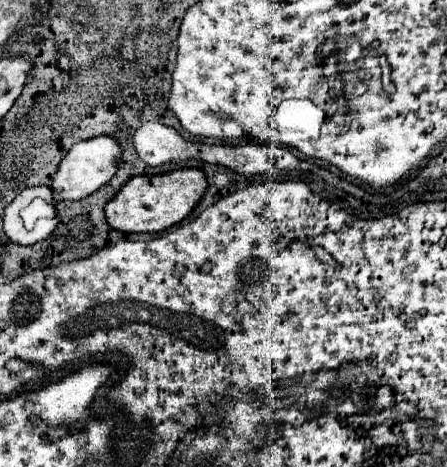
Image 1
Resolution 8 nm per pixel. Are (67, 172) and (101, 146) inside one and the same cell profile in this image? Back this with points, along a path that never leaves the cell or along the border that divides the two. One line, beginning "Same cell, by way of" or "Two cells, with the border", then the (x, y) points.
Same cell, by way of (80, 158)

